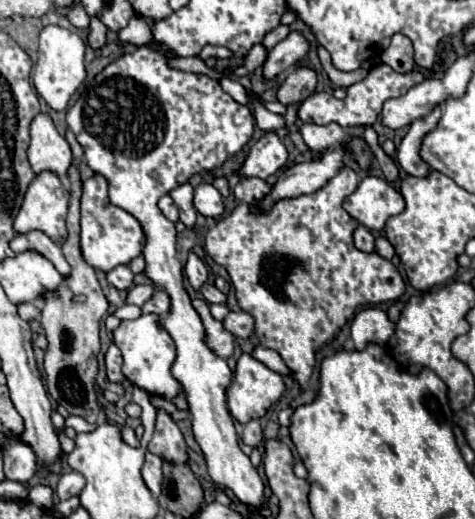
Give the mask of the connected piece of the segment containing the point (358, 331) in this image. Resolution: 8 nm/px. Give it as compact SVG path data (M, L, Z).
M366 307L358 311L350 325L350 335L356 349L364 349L368 343L386 345L394 331L396 325L380 307Z

